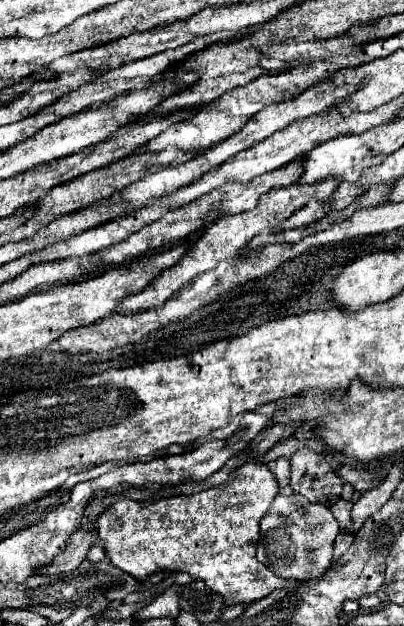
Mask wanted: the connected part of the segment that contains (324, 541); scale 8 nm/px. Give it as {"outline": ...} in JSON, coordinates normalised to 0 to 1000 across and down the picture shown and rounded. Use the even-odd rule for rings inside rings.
{"outline":[[[681,735],[681,760],[691,767],[691,786],[641,834],[641,866],[636,866],[636,895],[671,907],[691,923],[730,927],[780,927],[809,914],[824,895],[824,866],[839,853],[839,837],[819,815],[800,805],[770,805],[750,792],[730,792],[715,776],[715,735]]]}

